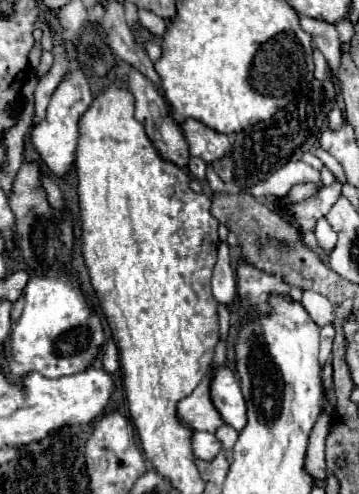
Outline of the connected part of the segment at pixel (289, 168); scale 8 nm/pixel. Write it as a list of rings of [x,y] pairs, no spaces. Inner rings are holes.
[[[287,161],[281,169],[275,171],[273,177],[267,177],[257,183],[247,186],[245,191],[253,195],[257,201],[265,201],[267,195],[285,197],[287,191],[301,181],[315,181],[321,183],[319,171],[307,165],[305,161]]]

